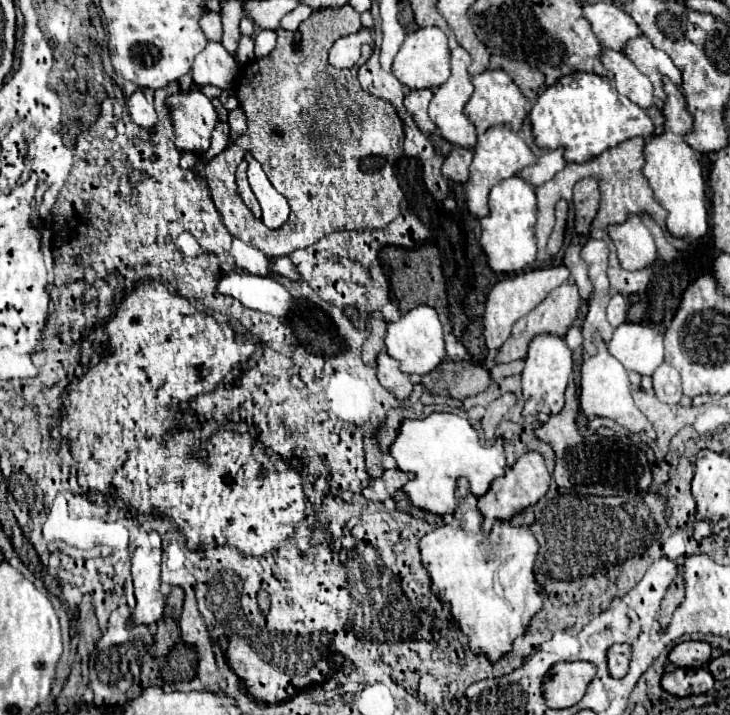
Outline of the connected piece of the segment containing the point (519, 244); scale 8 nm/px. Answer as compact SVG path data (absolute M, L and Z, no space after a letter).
M514 175L510 179L500 181L490 191L490 215L480 221L482 237L480 245L488 257L488 265L496 273L514 273L532 265L536 259L536 191L522 177Z

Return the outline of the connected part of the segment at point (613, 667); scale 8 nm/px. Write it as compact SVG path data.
M612 645L608 649L608 667L614 679L622 679L628 673L630 657L632 657L630 645Z

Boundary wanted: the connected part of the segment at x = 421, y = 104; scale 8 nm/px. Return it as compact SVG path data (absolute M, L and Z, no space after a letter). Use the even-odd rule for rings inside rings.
M422 89L422 91L410 91L404 99L404 105L408 109L408 113L414 117L418 129L422 129L422 133L430 135L436 131L436 125L432 123L432 119L428 117L428 105L432 101L432 91L430 89Z

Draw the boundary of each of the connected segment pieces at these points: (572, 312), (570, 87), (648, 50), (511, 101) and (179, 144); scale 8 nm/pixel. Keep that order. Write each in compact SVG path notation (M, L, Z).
M564 283L564 285L556 287L536 309L532 309L526 317L522 317L522 319L514 325L508 341L498 349L498 353L496 353L496 357L494 357L494 363L510 363L510 361L524 359L526 353L528 353L528 343L532 341L532 337L536 337L536 335L540 335L540 333L552 333L552 335L564 337L566 331L570 329L572 321L574 321L576 315L578 315L580 301L582 301L582 299L580 299L580 295L578 295L578 287L576 287L576 285Z
M570 73L546 87L530 111L530 121L538 147L564 147L566 161L574 163L588 161L630 137L640 135L650 139L654 133L654 123L648 113L628 97L620 95L608 79L596 73Z
M644 35L628 41L624 47L624 55L652 81L656 99L666 101L664 77L674 81L674 85L682 85L680 69L672 63L672 59L664 51L658 51Z
M486 69L484 73L472 77L472 83L474 83L474 95L470 97L470 101L466 103L464 107L464 113L468 115L468 119L474 123L474 127L478 129L478 133L484 133L486 129L494 127L494 125L506 125L514 131L518 131L524 123L524 119L528 117L528 111L526 111L526 97L522 97L518 85L514 85L512 77L498 69L498 71L492 71L492 69Z
M190 89L168 97L168 105L172 107L176 149L180 153L204 157L210 149L212 131L218 123L218 113L212 101L198 89Z

